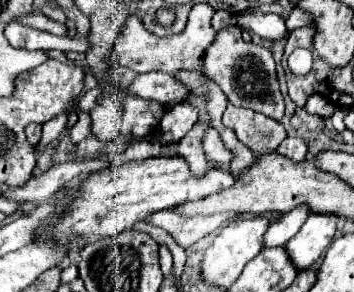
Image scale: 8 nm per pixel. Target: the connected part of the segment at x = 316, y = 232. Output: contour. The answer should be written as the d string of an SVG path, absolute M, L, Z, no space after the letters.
M308 216L300 232L286 244L296 270L308 270L328 250L336 232L336 216Z

